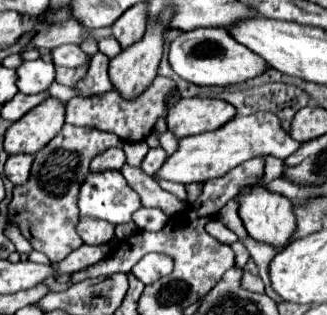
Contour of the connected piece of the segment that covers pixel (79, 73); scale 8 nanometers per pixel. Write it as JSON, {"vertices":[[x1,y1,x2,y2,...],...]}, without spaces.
{"vertices":[[87,65,79,67,79,69,67,69,67,67,55,67,57,75,55,75,55,81,61,83,61,85,75,85,75,81,79,81,79,77,83,77,83,73,87,73]]}

